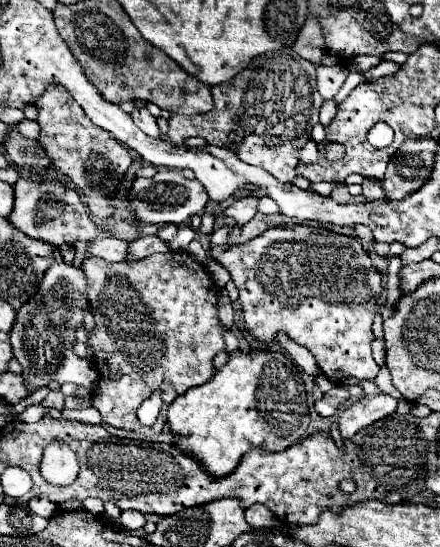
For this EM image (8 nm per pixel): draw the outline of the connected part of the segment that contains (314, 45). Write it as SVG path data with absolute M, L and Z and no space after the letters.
M308 16L304 28L298 34L298 40L294 42L294 52L300 54L304 60L312 62L312 64L320 64L322 56L324 56L324 38L322 38L322 30L320 24L314 16Z

